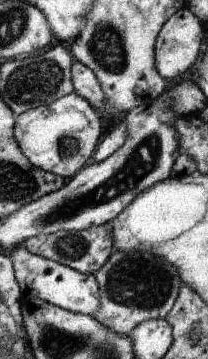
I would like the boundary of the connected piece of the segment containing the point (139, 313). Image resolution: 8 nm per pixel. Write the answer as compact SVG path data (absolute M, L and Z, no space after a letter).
M116 251L95 276L102 292L102 306L93 318L122 336L129 336L142 322L167 319L183 289L178 268L162 256L148 251Z

